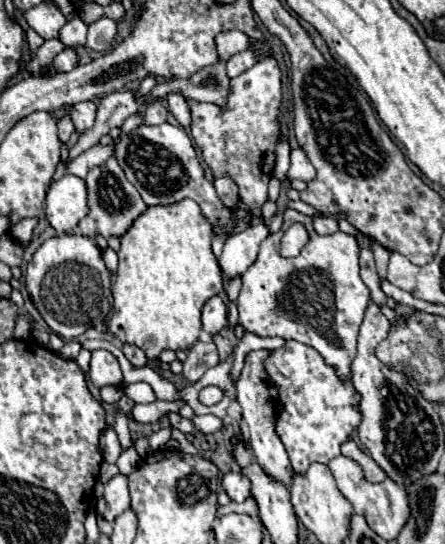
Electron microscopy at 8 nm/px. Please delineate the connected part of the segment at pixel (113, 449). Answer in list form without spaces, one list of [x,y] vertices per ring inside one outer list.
[[[107,426],[103,430],[103,436],[101,436],[101,454],[103,454],[105,462],[117,462],[117,458],[121,454],[119,438],[117,438],[117,432],[113,430],[113,426]]]

